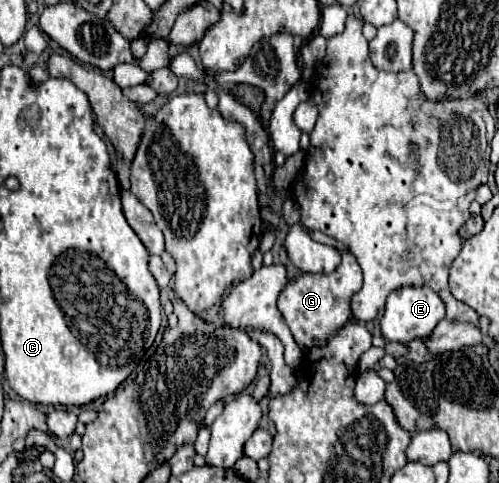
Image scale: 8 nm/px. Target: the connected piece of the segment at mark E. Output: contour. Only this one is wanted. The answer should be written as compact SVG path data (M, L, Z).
M405 285L395 289L385 303L383 315L379 319L379 329L383 333L383 337L387 341L393 343L409 343L411 339L417 337L427 337L433 333L435 325L445 319L445 303L441 301L441 297L427 285L421 287L413 287L413 285Z

